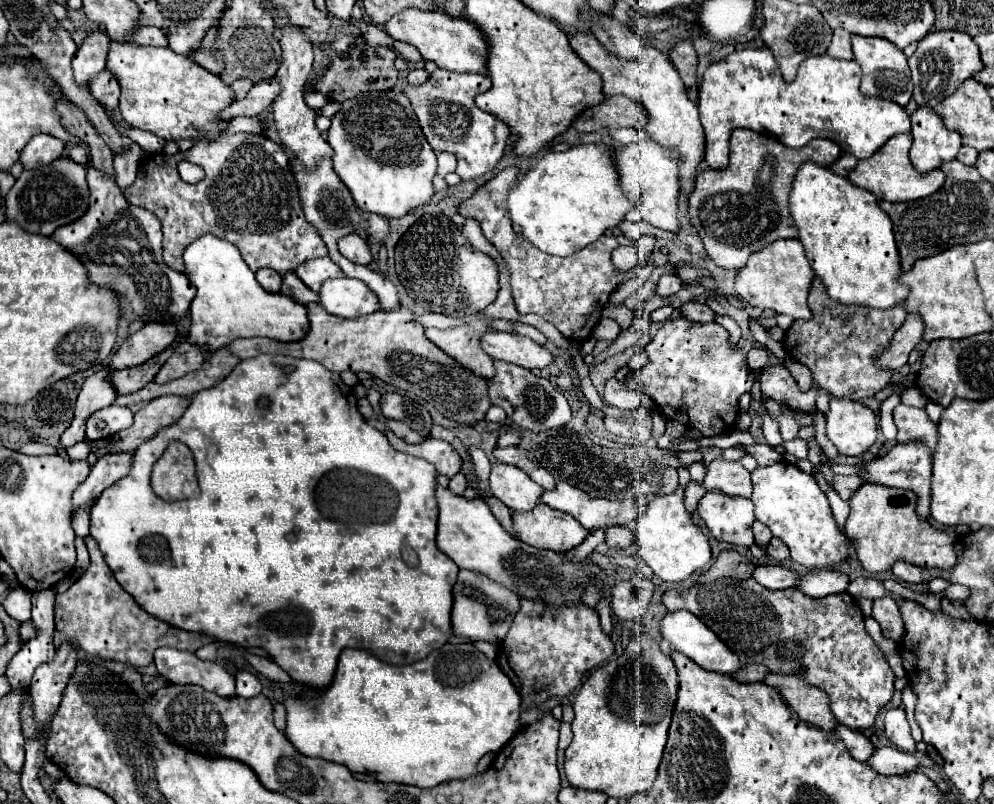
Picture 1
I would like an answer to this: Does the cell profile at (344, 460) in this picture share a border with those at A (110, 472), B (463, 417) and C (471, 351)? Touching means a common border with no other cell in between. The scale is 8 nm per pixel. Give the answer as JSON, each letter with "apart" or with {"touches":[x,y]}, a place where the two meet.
{"A":{"touches":[117,480]},"B":{"touches":[293,357]},"C":"apart"}

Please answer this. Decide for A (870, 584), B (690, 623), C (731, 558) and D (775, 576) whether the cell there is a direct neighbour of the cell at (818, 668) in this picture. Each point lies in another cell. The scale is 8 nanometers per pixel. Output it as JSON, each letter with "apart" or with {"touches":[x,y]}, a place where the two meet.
{"A":{"touches":[851,595]},"B":{"touches":[711,631]},"C":{"touches":[724,578]},"D":{"touches":[768,587]}}

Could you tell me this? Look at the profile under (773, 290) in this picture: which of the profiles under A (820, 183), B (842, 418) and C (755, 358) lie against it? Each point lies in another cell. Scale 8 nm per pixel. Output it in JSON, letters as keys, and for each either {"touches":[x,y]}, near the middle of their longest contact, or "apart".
{"A":{"touches":[805,256]},"B":"apart","C":"apart"}

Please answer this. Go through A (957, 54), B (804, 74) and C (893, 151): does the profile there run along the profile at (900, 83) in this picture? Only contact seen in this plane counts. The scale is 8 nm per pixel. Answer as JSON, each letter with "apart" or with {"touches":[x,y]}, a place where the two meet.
{"A":{"touches":[910,77]},"B":{"touches":[872,95]},"C":"apart"}

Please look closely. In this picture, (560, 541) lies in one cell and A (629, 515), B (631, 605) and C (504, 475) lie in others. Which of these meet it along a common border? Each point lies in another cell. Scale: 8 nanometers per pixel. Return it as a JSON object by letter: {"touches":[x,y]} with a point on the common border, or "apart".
{"A":{"touches":[568,514]},"B":"apart","C":{"touches":[526,510]}}

